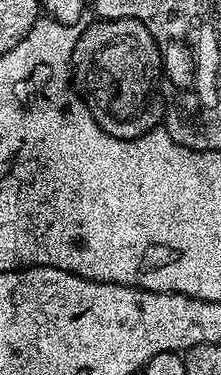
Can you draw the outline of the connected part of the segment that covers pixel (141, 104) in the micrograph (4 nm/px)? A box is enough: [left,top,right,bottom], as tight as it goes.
[71,18,165,138]

